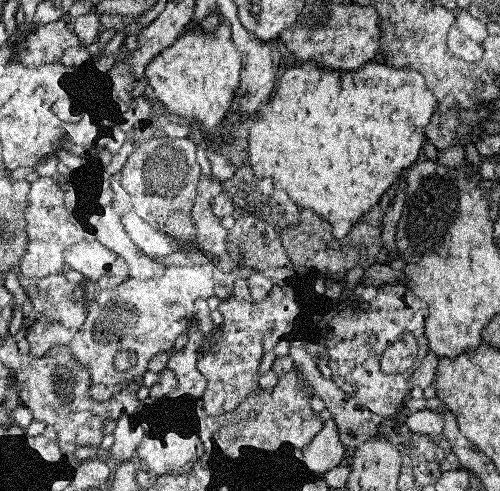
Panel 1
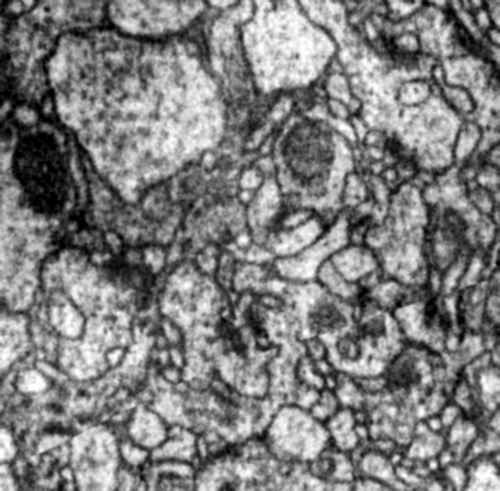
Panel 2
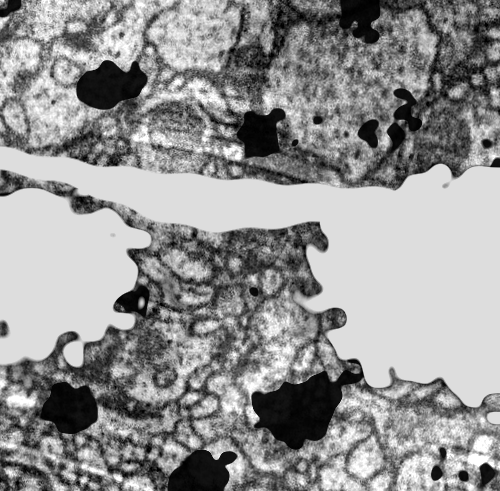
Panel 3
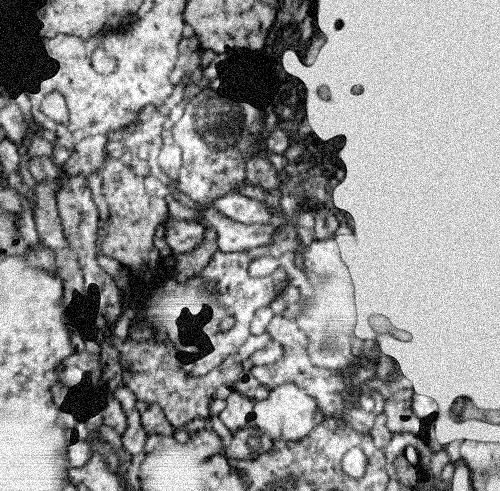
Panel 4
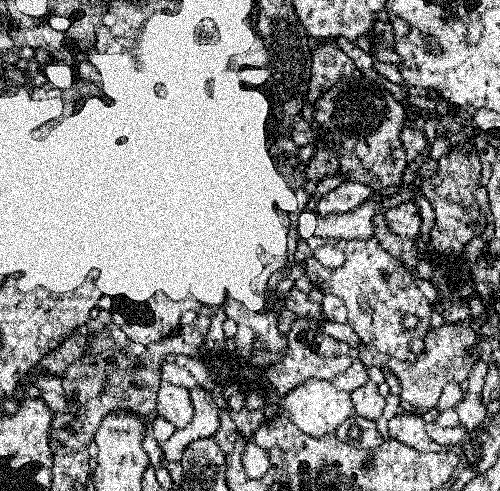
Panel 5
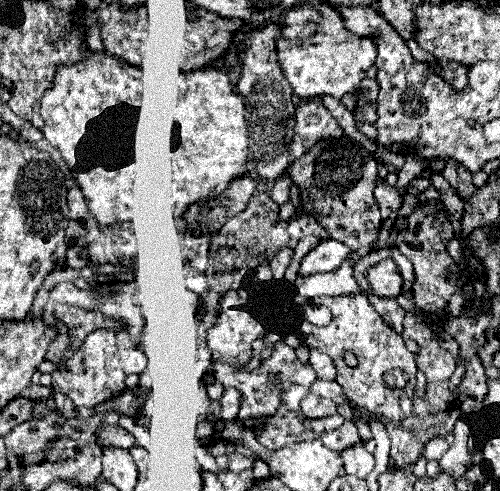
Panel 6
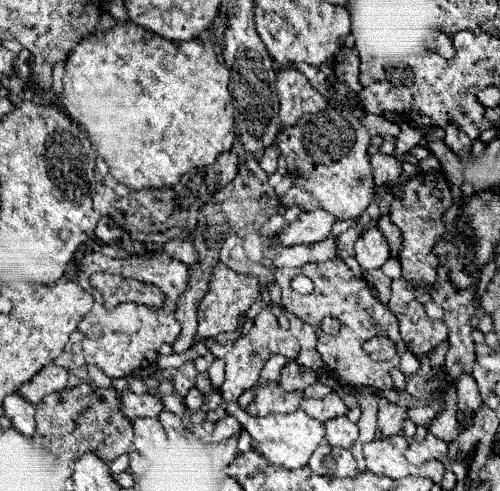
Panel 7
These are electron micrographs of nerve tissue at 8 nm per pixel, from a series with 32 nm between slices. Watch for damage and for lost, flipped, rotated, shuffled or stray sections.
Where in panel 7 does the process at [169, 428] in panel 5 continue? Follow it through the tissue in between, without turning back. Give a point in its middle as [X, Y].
[138, 465]

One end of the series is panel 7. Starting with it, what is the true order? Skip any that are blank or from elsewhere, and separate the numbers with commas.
7, 6, 5, 4, 3, 2, 1

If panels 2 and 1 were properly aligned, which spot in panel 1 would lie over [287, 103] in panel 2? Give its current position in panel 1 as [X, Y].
[190, 127]

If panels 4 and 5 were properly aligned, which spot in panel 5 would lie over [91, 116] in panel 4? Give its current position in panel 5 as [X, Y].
[485, 90]

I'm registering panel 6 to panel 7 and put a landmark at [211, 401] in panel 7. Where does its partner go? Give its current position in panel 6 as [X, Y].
[224, 432]

